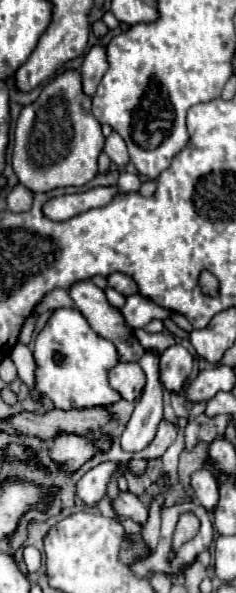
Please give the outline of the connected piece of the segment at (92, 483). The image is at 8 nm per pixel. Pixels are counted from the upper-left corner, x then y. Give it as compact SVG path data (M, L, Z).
M103 462L103 464L91 468L75 484L77 498L81 498L89 506L95 506L101 498L105 498L105 484L107 484L107 480L109 480L109 476L113 472L117 472L117 464L115 462Z

